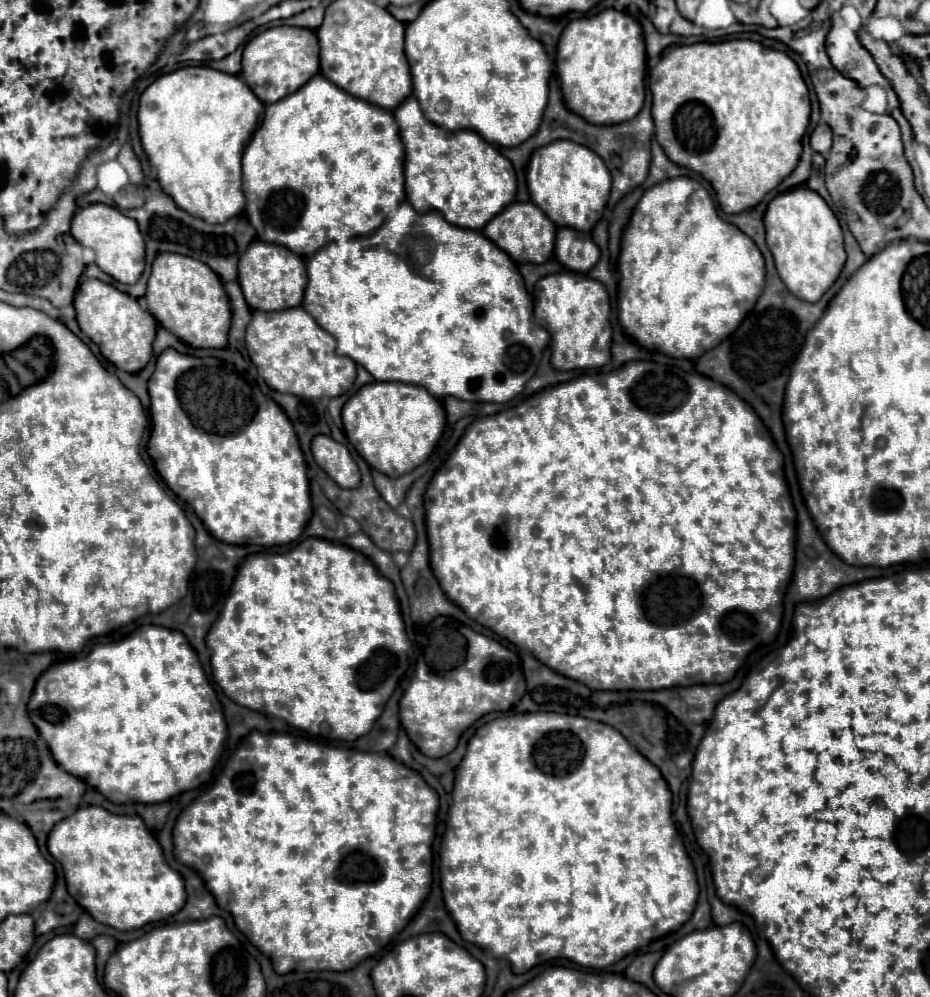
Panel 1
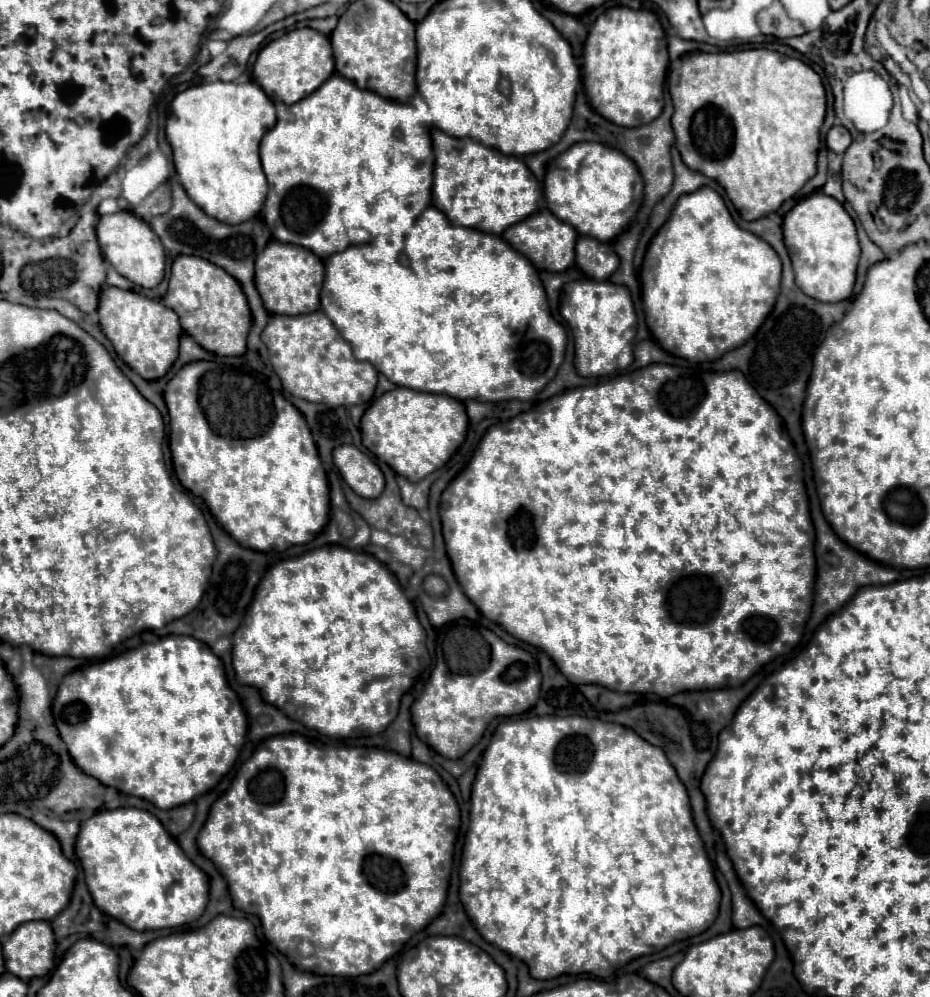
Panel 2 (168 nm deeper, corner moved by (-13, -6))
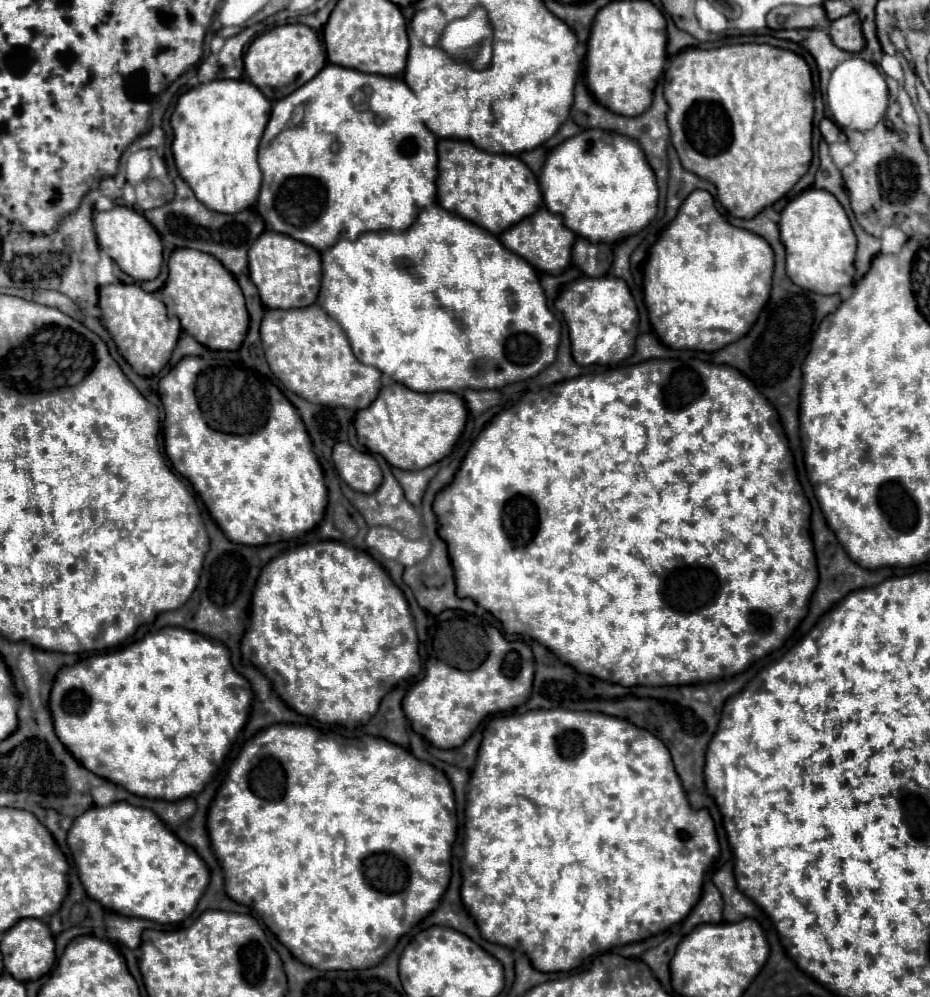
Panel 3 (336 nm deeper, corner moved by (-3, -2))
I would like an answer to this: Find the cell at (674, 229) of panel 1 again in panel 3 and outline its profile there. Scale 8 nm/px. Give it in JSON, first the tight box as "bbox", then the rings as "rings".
{"bbox":[644,190,774,352],"rings":[[[694,190],[682,202],[676,218],[660,234],[650,248],[644,266],[644,302],[648,318],[656,330],[660,342],[674,350],[702,350],[716,352],[736,340],[740,340],[756,322],[764,308],[772,286],[774,254],[770,244],[762,236],[730,226],[720,214],[716,216],[714,198],[706,190]]]}

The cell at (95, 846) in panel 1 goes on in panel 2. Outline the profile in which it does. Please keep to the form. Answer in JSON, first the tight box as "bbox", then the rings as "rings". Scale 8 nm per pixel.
{"bbox":[76,808,210,932],"rings":[[[116,808],[96,812],[92,818],[80,824],[80,834],[76,838],[76,856],[84,868],[86,884],[96,906],[138,932],[176,928],[194,922],[206,908],[210,890],[206,872],[200,870],[192,860],[188,860],[178,842],[168,836],[160,820],[146,810]]]}

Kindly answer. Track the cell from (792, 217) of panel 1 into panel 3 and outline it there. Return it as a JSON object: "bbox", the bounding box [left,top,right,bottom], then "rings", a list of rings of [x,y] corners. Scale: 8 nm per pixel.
{"bbox":[780,188,856,294],"rings":[[[808,188],[780,214],[780,242],[786,248],[786,274],[794,284],[816,294],[836,294],[854,278],[856,236],[840,202],[826,190]]]}

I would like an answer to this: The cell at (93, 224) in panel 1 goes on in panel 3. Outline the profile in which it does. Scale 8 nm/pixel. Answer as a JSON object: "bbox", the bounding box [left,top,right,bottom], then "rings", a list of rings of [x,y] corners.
{"bbox":[94,206,162,282],"rings":[[[114,206],[108,212],[94,214],[94,232],[98,238],[98,246],[104,254],[108,254],[122,272],[132,276],[138,282],[154,280],[162,268],[162,242],[156,228],[134,208]]]}

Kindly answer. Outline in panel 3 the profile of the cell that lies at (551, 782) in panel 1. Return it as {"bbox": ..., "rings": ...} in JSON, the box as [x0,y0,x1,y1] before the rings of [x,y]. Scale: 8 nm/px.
{"bbox":[462,708,720,972],"rings":[[[564,708],[530,710],[526,714],[512,714],[512,716],[500,716],[500,718],[492,718],[490,720],[490,724],[484,730],[484,738],[482,738],[482,744],[480,744],[480,750],[478,750],[476,768],[474,768],[474,772],[470,776],[470,790],[468,790],[468,806],[466,806],[466,824],[464,824],[464,828],[466,828],[466,844],[464,844],[466,850],[464,850],[464,860],[462,860],[462,902],[464,902],[464,906],[468,908],[470,916],[474,918],[474,922],[478,924],[482,936],[488,942],[494,942],[494,944],[500,944],[500,946],[506,946],[506,948],[512,948],[512,950],[518,950],[518,952],[526,954],[530,964],[532,964],[532,968],[536,968],[540,972],[568,972],[568,970],[580,968],[594,954],[612,950],[616,946],[626,946],[626,944],[640,942],[640,940],[644,940],[648,936],[654,936],[654,934],[660,934],[660,932],[668,930],[674,924],[680,924],[692,912],[696,900],[702,894],[704,874],[706,874],[708,866],[720,854],[714,822],[712,822],[708,810],[700,810],[700,814],[694,814],[694,810],[690,808],[688,798],[684,794],[684,788],[680,784],[680,778],[678,778],[678,774],[674,770],[670,752],[668,752],[668,748],[664,746],[662,740],[658,740],[656,736],[652,736],[650,732],[646,732],[642,728],[636,728],[634,724],[630,724],[628,720],[622,720],[622,718],[614,718],[614,716],[606,716],[606,714],[598,714],[598,712],[572,712],[572,710],[564,710]]]}

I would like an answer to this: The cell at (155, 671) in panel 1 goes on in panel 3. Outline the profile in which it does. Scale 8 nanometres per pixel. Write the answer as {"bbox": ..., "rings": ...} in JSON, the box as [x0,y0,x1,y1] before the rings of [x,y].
{"bbox":[50,626,252,800],"rings":[[[168,626],[168,628],[162,628],[160,632],[149,633],[143,639],[124,646],[124,648],[116,648],[116,650],[102,652],[102,654],[94,654],[94,656],[88,656],[88,658],[76,662],[74,666],[64,666],[56,674],[56,680],[52,684],[50,714],[52,714],[52,720],[54,720],[56,736],[72,752],[72,756],[84,768],[94,772],[96,776],[106,778],[106,780],[126,788],[128,792],[132,792],[136,796],[146,796],[146,798],[152,798],[152,800],[180,800],[180,798],[186,798],[186,796],[202,792],[206,782],[220,768],[220,764],[224,762],[224,756],[230,750],[230,744],[236,740],[238,732],[242,730],[242,726],[244,726],[244,722],[248,718],[250,700],[252,700],[250,682],[234,672],[234,668],[230,664],[228,650],[226,650],[226,646],[222,642],[208,640],[208,638],[204,638],[198,632],[190,632],[190,630],[184,630],[184,628],[170,628]]]}

